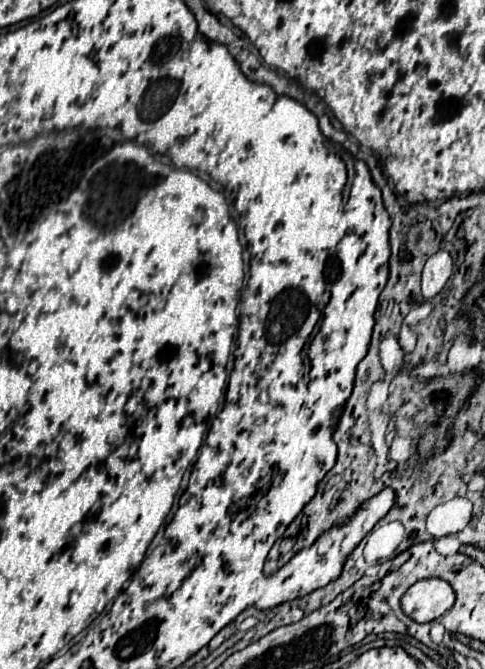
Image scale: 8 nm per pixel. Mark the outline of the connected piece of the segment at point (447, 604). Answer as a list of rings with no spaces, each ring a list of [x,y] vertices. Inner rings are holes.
[[[441,578],[419,580],[401,598],[403,612],[415,622],[433,622],[451,610],[453,604],[455,592],[451,584]]]

